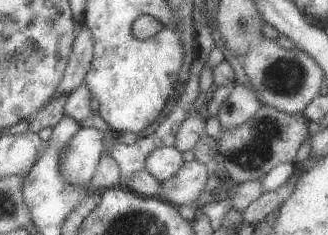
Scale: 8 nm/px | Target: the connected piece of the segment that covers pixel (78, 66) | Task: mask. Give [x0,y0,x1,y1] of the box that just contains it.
[47,24,95,102]

